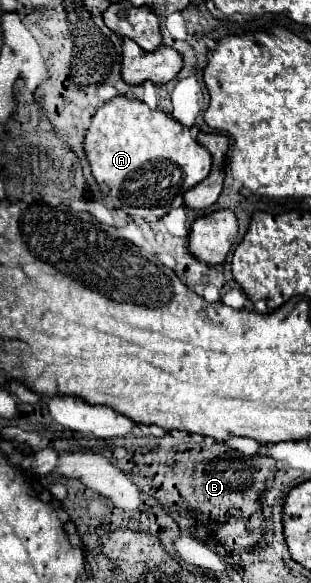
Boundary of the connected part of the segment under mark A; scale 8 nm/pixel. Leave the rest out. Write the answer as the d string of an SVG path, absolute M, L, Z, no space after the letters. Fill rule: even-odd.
M122 95L94 113L84 151L102 193L130 217L164 217L170 209L184 205L184 193L206 179L212 169L208 149L192 137L188 127L160 109L148 109L146 103Z

